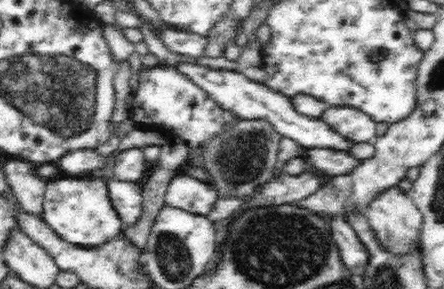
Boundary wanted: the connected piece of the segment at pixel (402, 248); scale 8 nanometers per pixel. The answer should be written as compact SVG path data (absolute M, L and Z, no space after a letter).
M392 187L392 189L378 195L368 205L365 216L380 247L389 254L404 258L404 255L410 255L418 249L423 215L418 206L408 197L408 194L398 187Z

